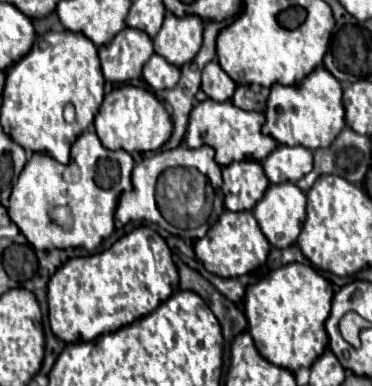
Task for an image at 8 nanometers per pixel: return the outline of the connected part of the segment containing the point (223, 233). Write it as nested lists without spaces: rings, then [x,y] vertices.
[[[223,211],[219,221],[207,231],[207,235],[193,243],[195,255],[203,263],[203,267],[219,277],[241,277],[245,273],[259,269],[267,261],[269,247],[271,245],[261,233],[251,211]]]

